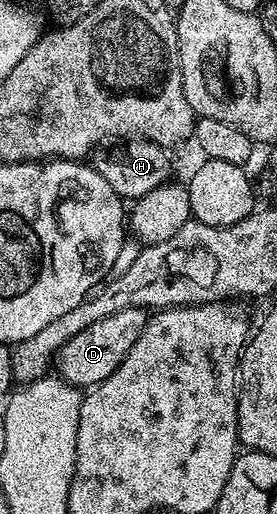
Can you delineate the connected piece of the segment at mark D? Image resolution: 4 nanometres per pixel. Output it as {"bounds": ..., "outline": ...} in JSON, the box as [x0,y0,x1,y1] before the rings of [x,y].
{"bounds":[59,308,146,388],"outline":[[[122,308],[122,312],[114,312],[114,316],[106,316],[106,320],[98,320],[98,324],[90,324],[90,328],[78,332],[74,340],[70,340],[60,349],[59,377],[77,388],[99,386],[120,367],[130,348],[134,348],[134,340],[138,340],[138,336],[143,332],[145,321],[146,314],[143,309]]]}

